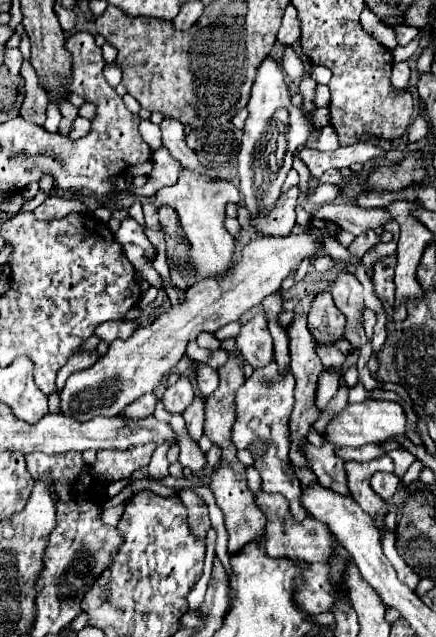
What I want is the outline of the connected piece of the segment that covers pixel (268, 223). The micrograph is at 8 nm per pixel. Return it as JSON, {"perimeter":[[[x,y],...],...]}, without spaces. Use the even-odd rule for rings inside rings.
{"perimeter":[[[293,186],[287,192],[281,194],[281,198],[275,204],[275,210],[271,216],[263,218],[255,218],[253,226],[255,230],[267,234],[267,236],[285,236],[293,230],[295,226],[295,202],[299,198],[299,188]]]}

